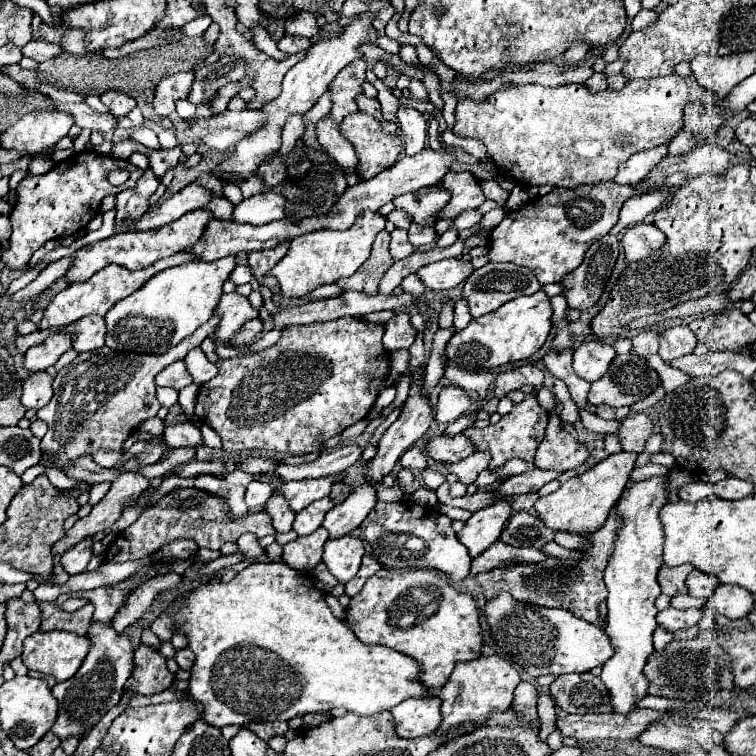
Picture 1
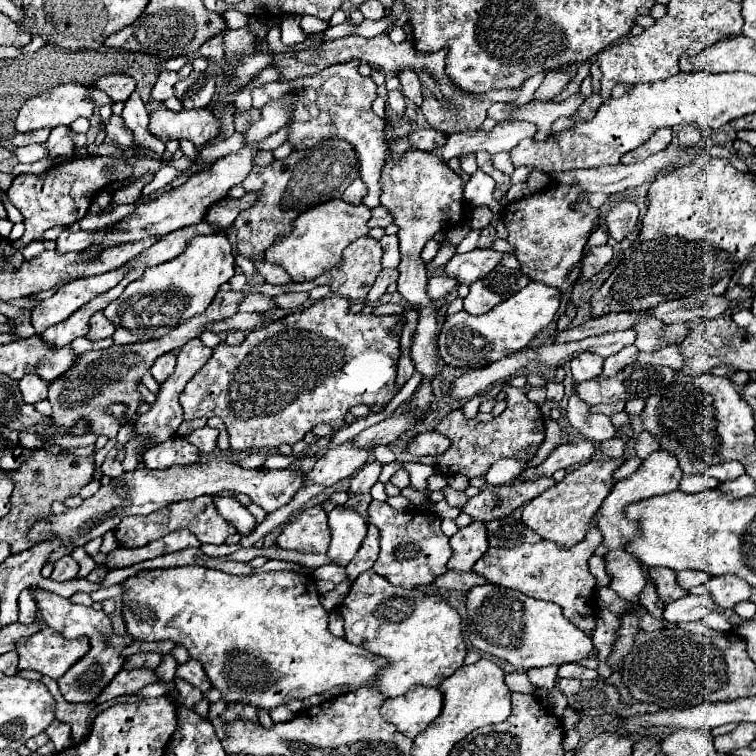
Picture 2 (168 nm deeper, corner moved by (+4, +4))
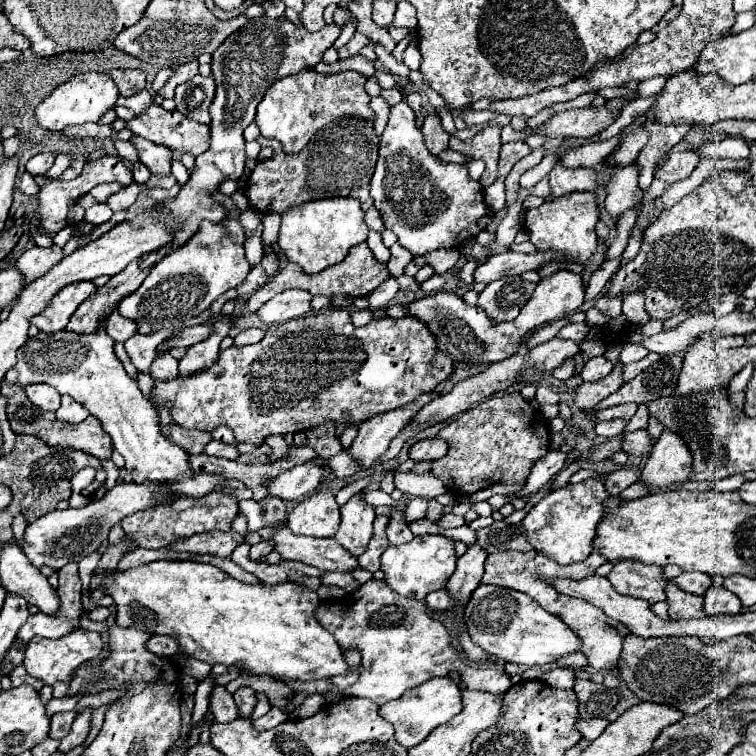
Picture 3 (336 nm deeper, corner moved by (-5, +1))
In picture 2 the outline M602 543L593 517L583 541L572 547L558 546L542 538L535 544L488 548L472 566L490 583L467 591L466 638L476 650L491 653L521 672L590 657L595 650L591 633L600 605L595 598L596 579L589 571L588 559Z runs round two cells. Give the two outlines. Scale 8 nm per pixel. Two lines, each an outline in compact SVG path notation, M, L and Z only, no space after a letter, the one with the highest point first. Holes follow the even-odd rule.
M593 517L588 533L577 545L567 548L542 538L542 541L535 544L522 544L511 548L492 547L474 563L472 570L492 584L521 591L528 597L549 601L562 607L564 615L571 623L591 635L596 626L600 605L595 598L596 579L589 571L588 559L602 543L602 534L596 528Z
M492 583L473 587L464 601L468 613L464 618L466 638L476 650L511 663L518 671L575 663L590 657L595 650L591 635L571 623L562 607L552 602Z

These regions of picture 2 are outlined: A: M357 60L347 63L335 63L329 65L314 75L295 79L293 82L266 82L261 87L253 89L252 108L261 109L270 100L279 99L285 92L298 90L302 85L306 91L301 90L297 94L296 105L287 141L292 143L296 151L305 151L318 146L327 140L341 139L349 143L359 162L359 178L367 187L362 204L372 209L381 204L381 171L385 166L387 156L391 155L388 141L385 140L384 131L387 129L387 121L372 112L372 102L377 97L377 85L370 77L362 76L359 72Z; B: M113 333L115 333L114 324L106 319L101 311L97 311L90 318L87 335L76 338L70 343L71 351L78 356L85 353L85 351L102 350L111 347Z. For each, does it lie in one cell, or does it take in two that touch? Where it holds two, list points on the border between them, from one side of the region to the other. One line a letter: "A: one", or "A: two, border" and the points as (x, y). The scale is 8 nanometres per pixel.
A: one
B: two, border (84, 336), (90, 340), (110, 338)

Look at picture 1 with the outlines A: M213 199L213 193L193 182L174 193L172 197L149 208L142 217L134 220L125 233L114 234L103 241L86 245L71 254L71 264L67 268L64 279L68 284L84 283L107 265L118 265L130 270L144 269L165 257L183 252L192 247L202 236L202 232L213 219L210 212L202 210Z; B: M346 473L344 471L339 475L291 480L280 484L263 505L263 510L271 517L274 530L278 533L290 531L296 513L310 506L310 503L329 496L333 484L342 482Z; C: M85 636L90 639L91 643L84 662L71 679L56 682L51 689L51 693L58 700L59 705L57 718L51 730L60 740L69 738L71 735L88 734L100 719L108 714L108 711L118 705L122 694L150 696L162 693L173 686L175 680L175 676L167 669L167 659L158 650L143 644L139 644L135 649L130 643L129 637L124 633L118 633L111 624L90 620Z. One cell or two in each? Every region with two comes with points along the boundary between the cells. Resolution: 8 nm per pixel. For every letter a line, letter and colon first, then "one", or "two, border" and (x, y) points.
A: two, border (201, 208), (189, 210), (175, 220), (155, 229), (128, 231)
B: two, border (277, 489), (289, 507), (296, 512)
C: two, border (135, 649), (131, 675), (122, 687), (124, 692)

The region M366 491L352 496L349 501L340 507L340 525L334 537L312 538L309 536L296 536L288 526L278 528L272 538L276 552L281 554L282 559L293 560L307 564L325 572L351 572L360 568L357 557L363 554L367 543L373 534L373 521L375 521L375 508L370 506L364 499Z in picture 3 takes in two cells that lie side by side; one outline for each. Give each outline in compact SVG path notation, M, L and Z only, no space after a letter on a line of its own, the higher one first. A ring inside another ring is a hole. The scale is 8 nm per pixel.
M365 493L355 494L340 507L340 525L334 534L335 541L353 557L363 554L373 534L376 507L367 504Z
M288 526L278 528L272 538L282 559L307 564L325 572L351 572L360 568L357 557L338 544L334 537L296 536Z

